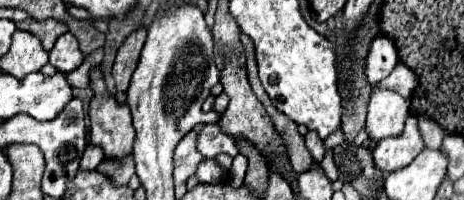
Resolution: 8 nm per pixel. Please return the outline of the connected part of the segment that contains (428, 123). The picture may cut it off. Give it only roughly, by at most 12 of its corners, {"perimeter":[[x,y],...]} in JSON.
{"perimeter":[[419,116],[427,148],[441,148],[445,130],[431,118]]}

